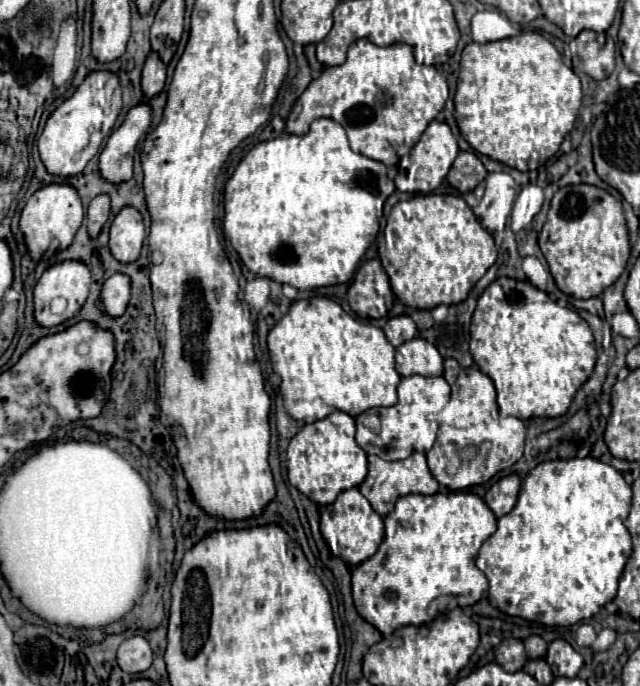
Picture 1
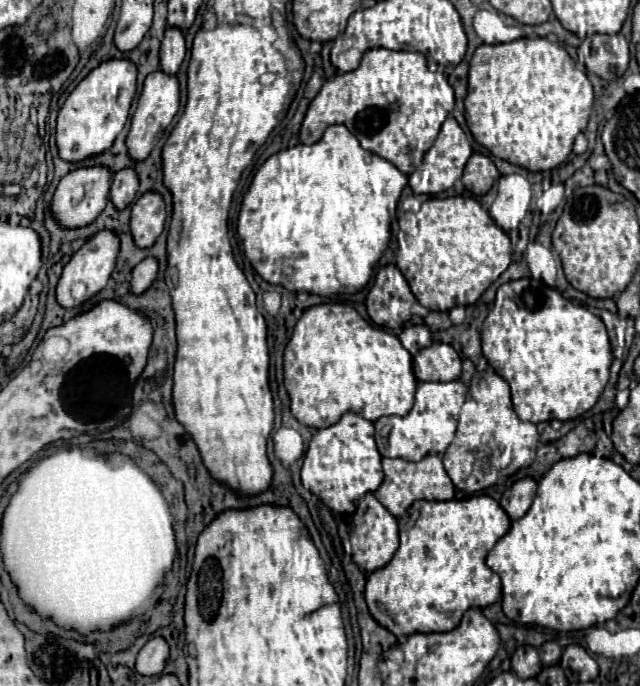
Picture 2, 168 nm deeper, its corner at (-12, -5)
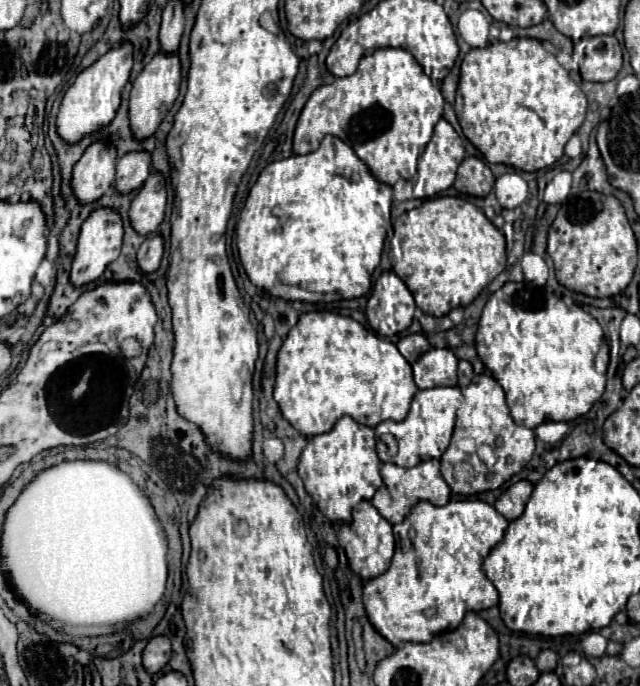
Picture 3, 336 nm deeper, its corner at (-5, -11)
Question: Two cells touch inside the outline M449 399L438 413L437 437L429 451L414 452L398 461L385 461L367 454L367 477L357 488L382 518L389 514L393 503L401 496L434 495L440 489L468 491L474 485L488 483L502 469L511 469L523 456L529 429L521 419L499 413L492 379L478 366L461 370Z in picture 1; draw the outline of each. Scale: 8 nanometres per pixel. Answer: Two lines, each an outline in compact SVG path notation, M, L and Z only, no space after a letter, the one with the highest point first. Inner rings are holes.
M473 365L461 370L454 382L454 393L449 399L448 404L438 413L439 428L436 441L432 448L425 452L425 457L430 473L438 481L441 489L468 491L474 485L488 483L496 473L502 469L511 469L512 465L521 459L529 429L521 419L499 413L496 388L492 379L484 375L478 366Z
M414 452L406 459L398 461L385 461L376 455L367 454L367 469L367 477L357 488L368 499L372 509L375 509L382 518L389 514L393 503L401 496L409 494L434 495L441 489L438 481L430 473L425 452Z

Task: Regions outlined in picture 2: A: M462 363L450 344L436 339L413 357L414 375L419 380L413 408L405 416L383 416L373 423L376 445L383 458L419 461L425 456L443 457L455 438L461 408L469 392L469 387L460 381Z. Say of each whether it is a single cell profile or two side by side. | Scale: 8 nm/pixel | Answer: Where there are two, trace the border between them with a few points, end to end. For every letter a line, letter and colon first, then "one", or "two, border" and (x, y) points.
A: two, border (459, 379), (452, 379), (450, 381), (422, 381), (419, 383)

